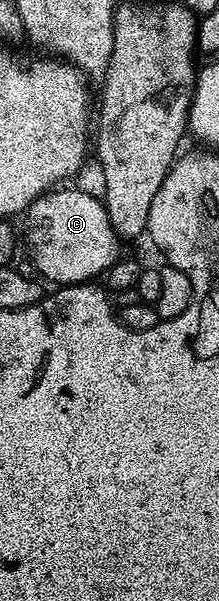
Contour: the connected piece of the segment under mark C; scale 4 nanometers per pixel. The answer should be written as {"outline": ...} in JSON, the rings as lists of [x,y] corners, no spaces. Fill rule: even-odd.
{"outline":[[[75,186],[48,191],[25,211],[25,240],[40,277],[52,285],[71,285],[98,279],[120,257],[121,240],[112,228],[106,205]]]}

